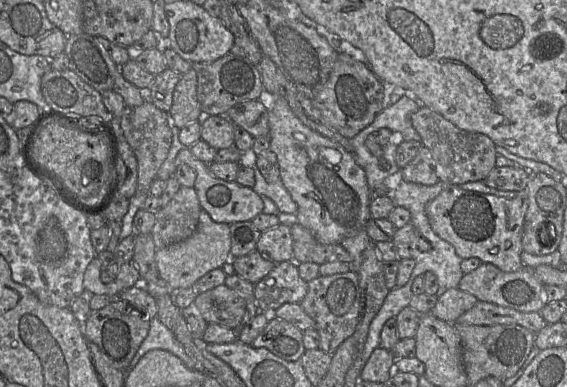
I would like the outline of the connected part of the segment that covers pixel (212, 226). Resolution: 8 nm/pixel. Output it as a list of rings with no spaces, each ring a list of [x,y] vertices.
[[[201,210],[195,232],[183,241],[157,249],[155,262],[160,278],[171,290],[191,288],[209,271],[227,266],[232,259],[230,250],[229,225],[213,221],[207,212]]]

